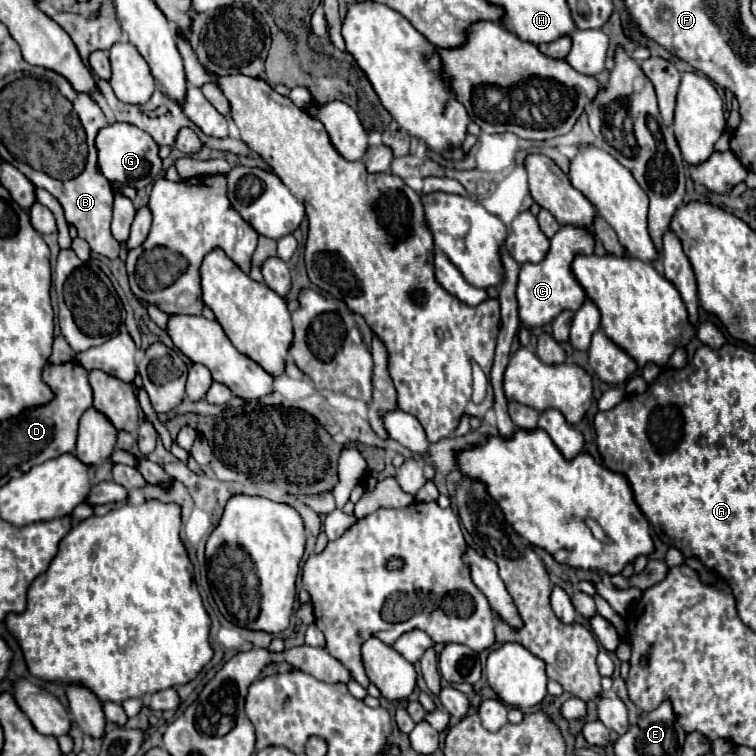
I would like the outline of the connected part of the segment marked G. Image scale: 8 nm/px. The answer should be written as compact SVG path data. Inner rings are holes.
M113 123L97 135L97 149L99 149L99 167L101 173L111 183L123 183L133 189L145 189L147 185L153 185L159 175L163 173L163 161L159 157L159 147L153 141L153 137L135 125L129 123Z

